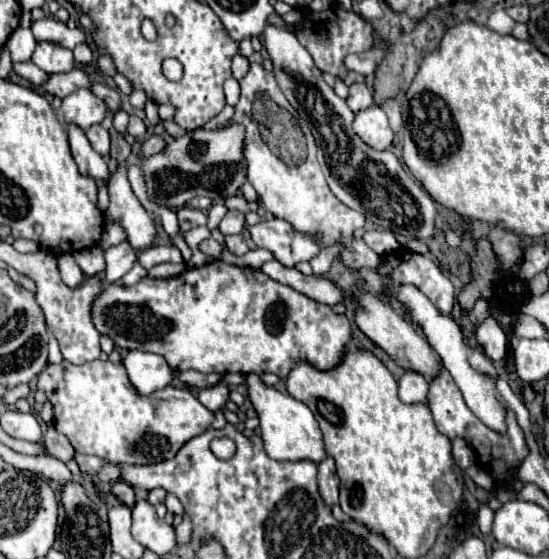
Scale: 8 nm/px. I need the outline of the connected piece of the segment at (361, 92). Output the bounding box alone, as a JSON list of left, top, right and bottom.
[346,83,374,113]

